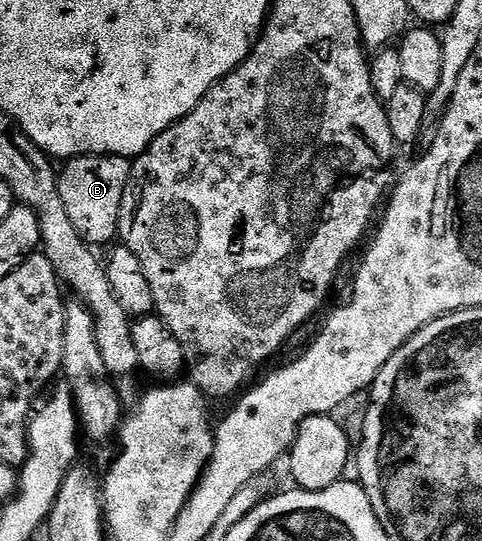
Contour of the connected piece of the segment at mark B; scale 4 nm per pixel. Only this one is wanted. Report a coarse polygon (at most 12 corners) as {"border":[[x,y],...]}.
{"border":[[130,159],[60,167],[63,208],[90,247],[118,237]]}

